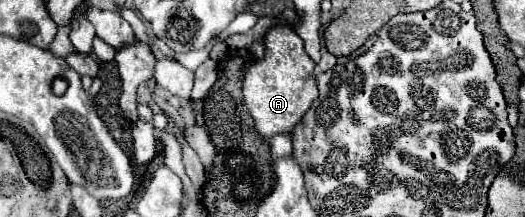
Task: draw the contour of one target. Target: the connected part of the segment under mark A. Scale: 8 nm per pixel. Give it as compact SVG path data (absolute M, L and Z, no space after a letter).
M287 25L271 27L265 37L265 55L257 61L257 65L251 65L245 75L243 83L243 95L245 105L255 119L255 129L265 139L271 139L277 133L293 131L293 127L301 121L303 113L311 107L311 103L317 99L317 85L315 85L315 63L303 49L303 39Z

